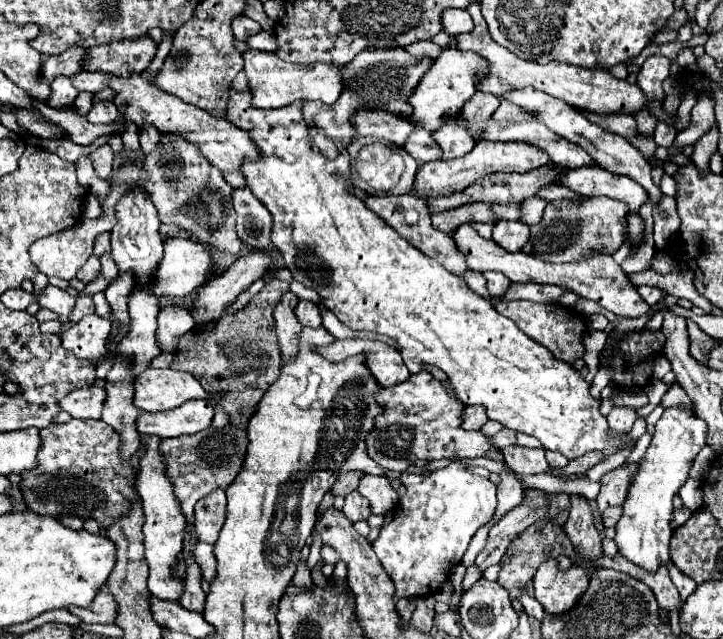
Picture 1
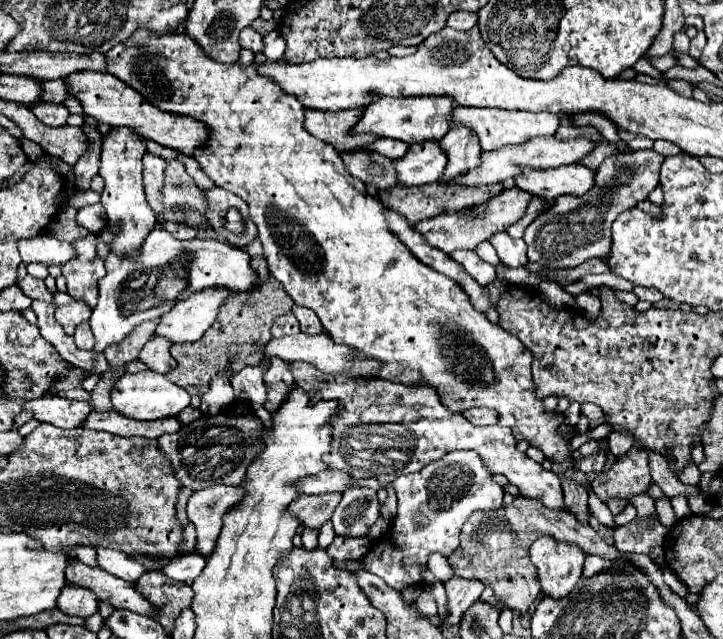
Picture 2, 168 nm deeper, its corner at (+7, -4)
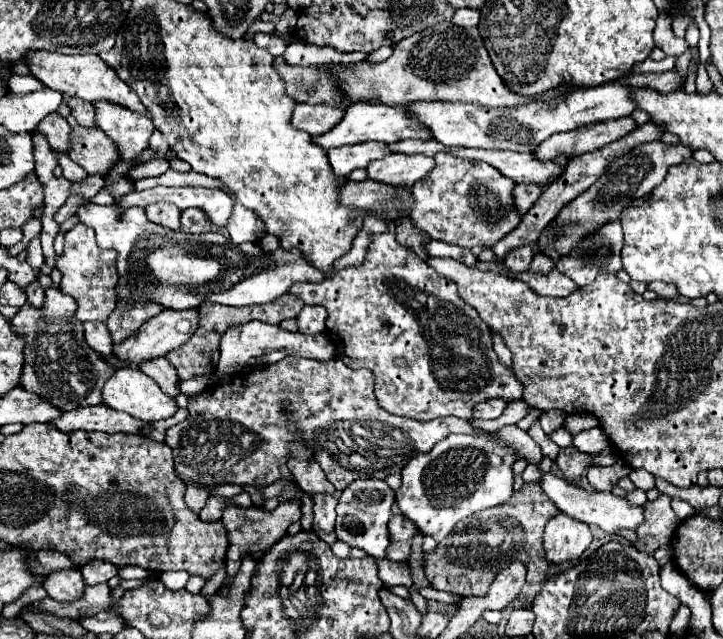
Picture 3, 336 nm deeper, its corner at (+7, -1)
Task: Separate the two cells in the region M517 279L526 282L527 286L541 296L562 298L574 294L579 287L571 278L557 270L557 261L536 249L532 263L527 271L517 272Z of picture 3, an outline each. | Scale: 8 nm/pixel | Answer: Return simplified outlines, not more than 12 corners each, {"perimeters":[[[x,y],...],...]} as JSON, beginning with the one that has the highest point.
{"perimeters":[[[536,249],[527,272],[547,275],[557,261]],[[557,269],[527,271],[516,278],[541,296],[562,298],[579,289]]]}

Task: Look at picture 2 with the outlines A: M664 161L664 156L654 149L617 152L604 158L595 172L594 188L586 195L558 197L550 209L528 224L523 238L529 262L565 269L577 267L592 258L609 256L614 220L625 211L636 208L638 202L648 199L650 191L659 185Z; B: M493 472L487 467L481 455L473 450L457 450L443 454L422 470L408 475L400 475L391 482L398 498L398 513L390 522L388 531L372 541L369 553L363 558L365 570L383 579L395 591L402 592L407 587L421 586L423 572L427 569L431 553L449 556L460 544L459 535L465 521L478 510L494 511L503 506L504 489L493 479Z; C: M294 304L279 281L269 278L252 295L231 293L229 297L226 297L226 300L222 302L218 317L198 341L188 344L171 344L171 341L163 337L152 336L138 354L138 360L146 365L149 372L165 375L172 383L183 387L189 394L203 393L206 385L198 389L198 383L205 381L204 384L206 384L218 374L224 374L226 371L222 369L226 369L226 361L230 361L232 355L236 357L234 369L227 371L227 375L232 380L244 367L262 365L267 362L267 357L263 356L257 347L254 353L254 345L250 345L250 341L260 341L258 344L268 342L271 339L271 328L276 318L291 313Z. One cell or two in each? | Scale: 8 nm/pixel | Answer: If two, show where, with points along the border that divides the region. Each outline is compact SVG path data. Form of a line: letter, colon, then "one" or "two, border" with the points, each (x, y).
A: one
B: one
C: two, border (171, 344), (169, 352), (176, 362), (176, 366), (164, 374)

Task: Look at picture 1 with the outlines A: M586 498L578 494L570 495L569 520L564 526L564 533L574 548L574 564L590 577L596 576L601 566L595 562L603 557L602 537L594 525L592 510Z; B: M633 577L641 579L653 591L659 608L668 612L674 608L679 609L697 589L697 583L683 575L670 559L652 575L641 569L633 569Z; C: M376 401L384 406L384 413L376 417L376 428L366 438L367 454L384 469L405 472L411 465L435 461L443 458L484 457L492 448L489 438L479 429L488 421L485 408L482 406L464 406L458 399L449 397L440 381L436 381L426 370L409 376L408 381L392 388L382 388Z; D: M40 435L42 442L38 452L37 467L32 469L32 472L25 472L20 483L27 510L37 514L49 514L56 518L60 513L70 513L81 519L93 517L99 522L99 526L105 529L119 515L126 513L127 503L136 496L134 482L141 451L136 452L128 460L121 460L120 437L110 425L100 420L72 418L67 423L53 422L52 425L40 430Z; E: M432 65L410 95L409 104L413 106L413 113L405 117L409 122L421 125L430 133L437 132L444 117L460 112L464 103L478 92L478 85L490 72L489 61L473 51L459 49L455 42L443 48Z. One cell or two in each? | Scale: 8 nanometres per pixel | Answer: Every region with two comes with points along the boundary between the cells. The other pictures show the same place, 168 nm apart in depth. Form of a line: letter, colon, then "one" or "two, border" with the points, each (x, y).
A: one
B: two, border (665, 565), (670, 579), (677, 589), (681, 603)
C: two, border (464, 406), (460, 425), (466, 430), (478, 430)
D: one
E: one

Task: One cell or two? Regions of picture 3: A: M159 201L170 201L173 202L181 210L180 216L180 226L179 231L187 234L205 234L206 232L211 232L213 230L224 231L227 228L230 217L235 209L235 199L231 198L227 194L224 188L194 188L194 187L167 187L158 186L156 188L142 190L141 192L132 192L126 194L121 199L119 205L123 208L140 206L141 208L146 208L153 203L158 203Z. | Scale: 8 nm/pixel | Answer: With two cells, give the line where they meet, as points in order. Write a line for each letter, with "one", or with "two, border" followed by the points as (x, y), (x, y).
A: two, border (181, 210), (187, 207), (198, 208), (214, 229)

